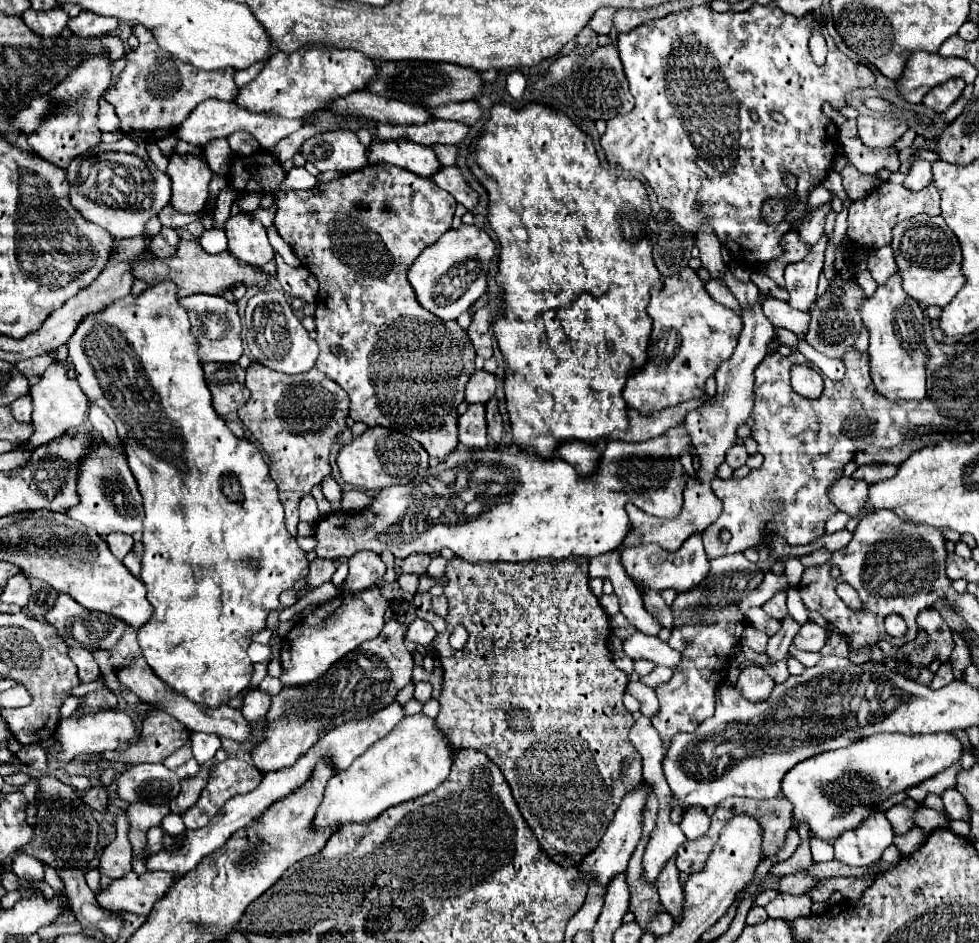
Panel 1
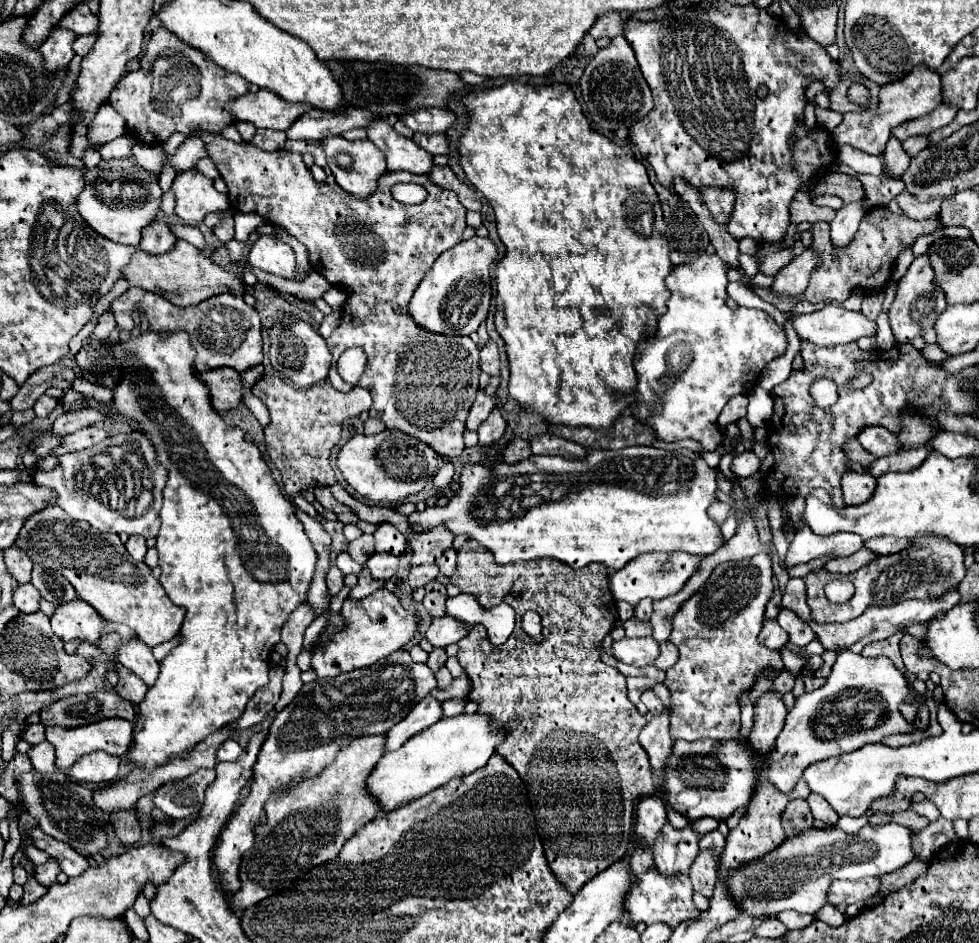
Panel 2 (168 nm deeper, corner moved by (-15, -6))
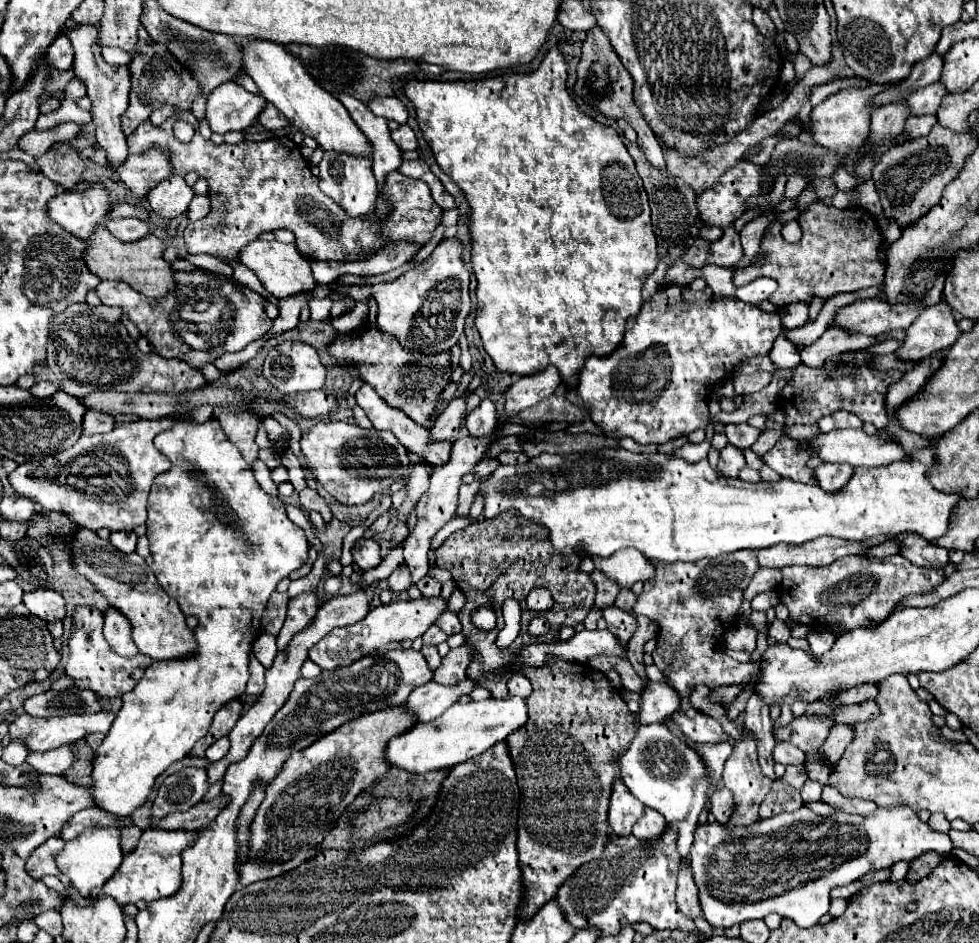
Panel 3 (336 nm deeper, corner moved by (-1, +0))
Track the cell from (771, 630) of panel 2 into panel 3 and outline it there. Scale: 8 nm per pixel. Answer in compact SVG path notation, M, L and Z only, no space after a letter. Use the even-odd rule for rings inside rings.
M736 626L730 632L726 632L724 644L730 650L754 652L754 648L756 648L756 630L750 628L750 626Z

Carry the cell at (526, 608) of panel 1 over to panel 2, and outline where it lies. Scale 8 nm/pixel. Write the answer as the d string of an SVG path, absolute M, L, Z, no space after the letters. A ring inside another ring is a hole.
M468 540L458 548L458 560L456 560L456 572L450 576L450 582L460 586L462 592L468 592L472 596L476 596L476 600L484 606L484 608L494 608L500 602L510 604L516 610L516 628L512 632L512 636L504 642L504 646L492 646L484 626L472 626L468 636L464 640L458 642L458 660L462 664L462 668L466 670L470 682L472 682L472 690L468 694L470 702L478 704L478 712L488 714L496 720L498 726L506 726L506 740L504 744L498 746L498 754L502 754L508 764L512 764L516 768L516 772L520 774L520 778L524 780L526 788L528 788L528 796L536 814L536 830L538 836L542 840L544 846L544 856L548 860L548 866L552 870L552 874L556 876L556 880L560 880L570 894L576 894L592 876L600 874L602 870L606 870L608 866L616 864L630 848L632 844L632 816L634 816L634 806L642 796L650 796L654 792L654 776L652 776L652 766L648 762L648 754L644 752L644 748L638 742L638 734L646 724L646 718L636 710L636 706L628 700L626 696L626 678L612 666L604 664L600 660L598 654L598 644L602 644L604 636L610 634L610 630L616 626L618 622L618 614L616 614L616 602L612 600L612 592L608 588L608 568L602 564L588 564L588 568L568 568L566 564L560 564L556 560L528 560L528 564L506 564L506 568L500 568L496 564L496 560L492 560L492 554L478 542L478 540ZM528 610L536 610L542 616L542 642L536 644L534 638L530 638L522 626L520 626L520 618L524 612Z

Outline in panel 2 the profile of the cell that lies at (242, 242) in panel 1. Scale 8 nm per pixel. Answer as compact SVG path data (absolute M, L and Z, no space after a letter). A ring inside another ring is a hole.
M260 236L248 254L248 264L268 274L276 274L288 280L296 278L294 250L272 236Z

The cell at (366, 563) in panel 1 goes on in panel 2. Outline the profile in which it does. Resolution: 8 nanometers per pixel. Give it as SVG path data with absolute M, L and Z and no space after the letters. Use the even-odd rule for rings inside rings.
M374 552L368 562L366 562L368 570L372 572L374 578L380 578L380 580L388 580L394 576L396 568L398 568L398 558L394 554L388 554L388 552Z

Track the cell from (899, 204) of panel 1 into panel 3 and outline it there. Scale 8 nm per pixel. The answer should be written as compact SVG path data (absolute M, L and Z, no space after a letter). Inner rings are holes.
M822 200L810 204L800 216L802 240L796 244L784 242L780 236L780 224L772 224L762 240L762 252L768 254L764 262L754 262L734 274L734 284L746 286L760 276L770 276L778 282L778 290L770 296L770 302L778 308L792 302L810 302L814 296L830 298L840 292L862 290L882 284L884 266L878 262L878 250L882 246L882 232L876 218L864 208L838 210Z

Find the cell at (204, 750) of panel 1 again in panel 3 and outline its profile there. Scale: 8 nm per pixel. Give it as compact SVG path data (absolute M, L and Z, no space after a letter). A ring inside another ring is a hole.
M220 738L218 742L214 742L214 744L206 750L206 758L208 758L210 762L216 762L216 760L220 760L220 758L226 754L228 748L230 748L228 738Z

